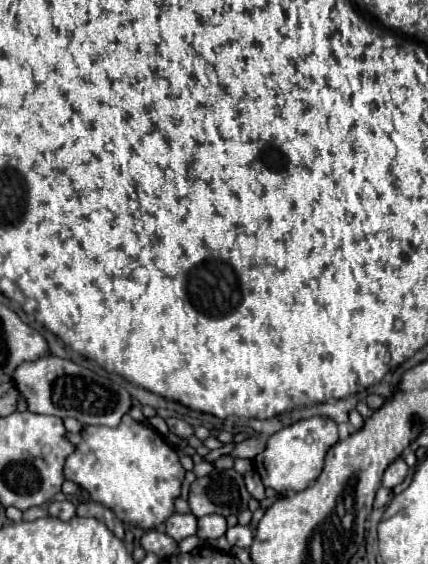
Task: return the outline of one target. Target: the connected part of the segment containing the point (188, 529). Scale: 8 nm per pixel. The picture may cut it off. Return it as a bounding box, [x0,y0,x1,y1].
[165,512,197,542]

